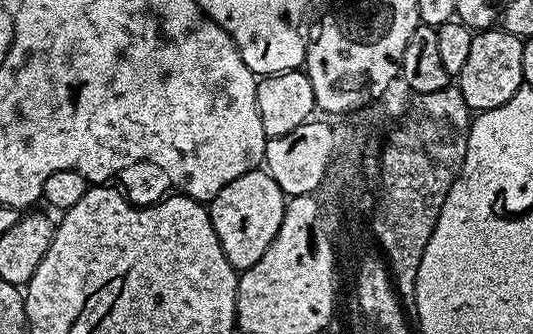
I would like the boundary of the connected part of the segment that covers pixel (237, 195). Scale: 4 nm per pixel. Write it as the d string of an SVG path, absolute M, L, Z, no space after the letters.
M257 168L240 175L240 179L232 179L232 183L224 187L224 191L217 193L208 202L212 227L220 239L220 247L228 263L232 263L235 271L252 267L252 263L256 263L256 259L260 259L260 255L268 251L272 239L276 239L280 231L287 200L276 179Z

